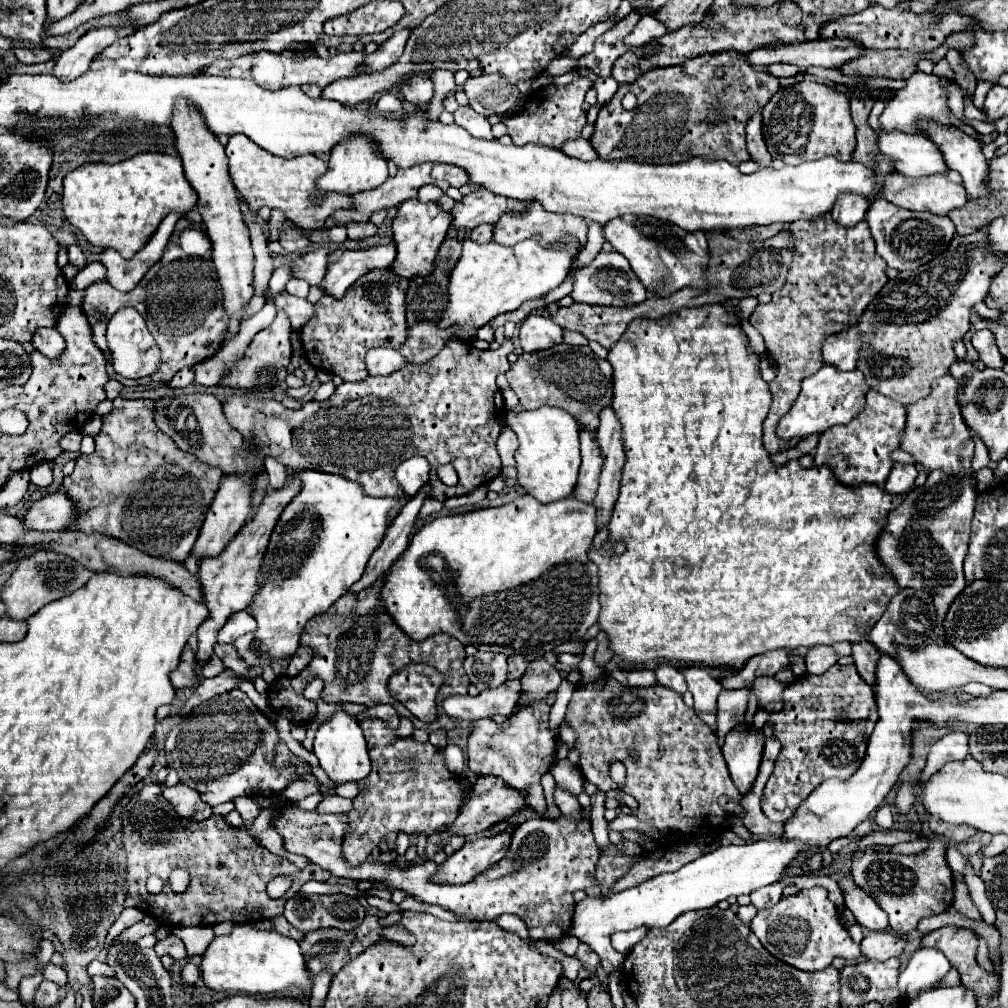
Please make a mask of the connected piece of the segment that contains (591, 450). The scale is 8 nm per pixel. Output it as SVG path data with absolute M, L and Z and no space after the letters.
M581 430L581 468L579 468L579 482L575 488L577 500L591 504L597 486L599 486L599 474L601 474L601 450L595 444L593 436L587 430Z

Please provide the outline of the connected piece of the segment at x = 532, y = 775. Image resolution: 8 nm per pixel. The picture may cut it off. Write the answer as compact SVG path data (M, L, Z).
M553 694L543 700L537 700L531 706L517 710L503 724L495 724L493 720L477 720L467 740L469 768L477 776L493 774L503 778L509 786L517 790L527 790L529 806L541 816L545 816L541 776L547 774L549 768L553 766L555 746L559 742L559 738L549 730L549 710L553 706L553 700L555 700Z

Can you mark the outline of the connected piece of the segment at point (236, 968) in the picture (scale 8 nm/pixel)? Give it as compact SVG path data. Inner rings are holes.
M237 924L227 936L215 936L207 946L201 964L203 982L215 992L235 990L245 994L275 994L293 992L311 994L311 978L305 968L301 948L295 940L281 936L275 930L255 930L249 924Z

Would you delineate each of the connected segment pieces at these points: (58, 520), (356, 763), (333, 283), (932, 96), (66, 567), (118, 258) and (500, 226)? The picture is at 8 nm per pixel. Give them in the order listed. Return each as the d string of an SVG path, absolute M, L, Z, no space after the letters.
M47 494L41 500L33 502L25 512L23 524L27 530L35 532L57 532L67 528L75 520L73 502L63 494Z
M337 710L333 714L333 718L323 724L317 730L315 736L315 756L319 758L321 768L325 770L325 774L335 782L335 784L343 784L343 782L359 782L363 778L369 776L371 772L371 760L367 754L367 742L363 736L361 726L343 710Z
M375 246L369 250L335 250L329 254L327 274L319 282L319 288L333 296L343 298L347 288L363 274L375 268L389 268L395 260L395 246Z
M915 72L909 80L907 86L901 88L895 98L887 104L885 112L881 114L879 122L881 128L885 130L901 130L901 132L909 132L909 134L921 134L919 128L915 126L917 120L935 120L941 124L951 124L951 110L947 106L947 90L939 84L939 78L935 74L923 74L923 72Z
M39 550L33 556L23 558L17 564L15 572L11 574L9 582L3 588L3 602L5 602L7 612L13 620L27 620L35 612L39 612L45 604L49 604L53 600L59 600L67 594L73 594L75 590L85 586L93 574L95 574L93 570L85 568L83 564L75 562L73 558L69 558L65 554Z
M169 214L159 230L153 234L153 238L145 244L145 248L141 248L131 260L125 260L121 254L117 254L115 250L103 250L99 256L99 262L107 268L105 280L117 288L119 292L129 292L133 290L141 276L145 276L145 272L161 258L171 232L175 228L175 222L181 218L181 214Z
M529 202L529 206L517 214L503 214L493 228L493 240L497 244L503 244L503 246L513 246L521 240L535 236L535 234L541 234L541 246L543 248L553 248L565 236L573 236L579 242L579 248L583 250L583 246L587 244L587 220L581 216L573 216L573 214L551 214L551 212L545 212L541 208L541 204Z

